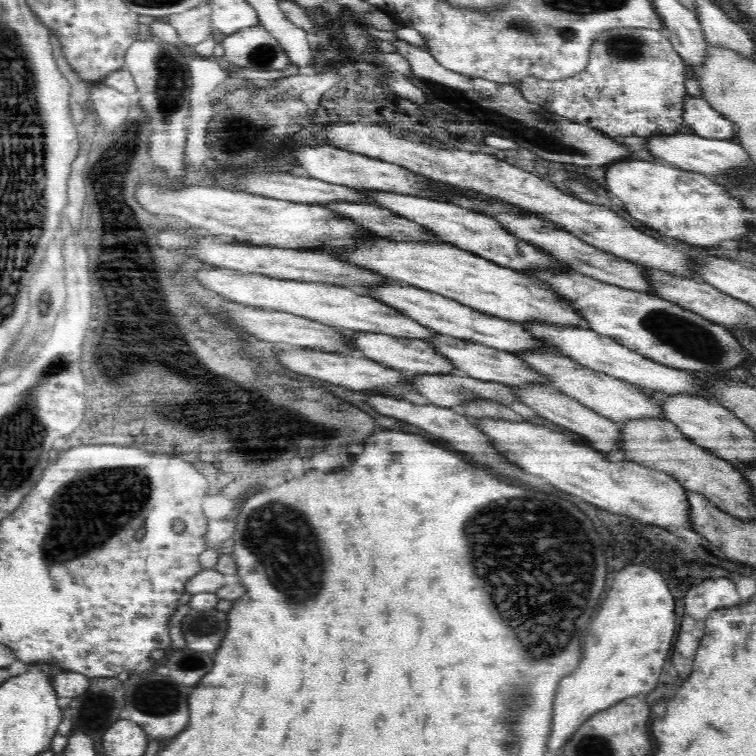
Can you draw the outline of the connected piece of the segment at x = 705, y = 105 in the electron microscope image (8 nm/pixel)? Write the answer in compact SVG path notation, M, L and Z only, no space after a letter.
M687 94L682 118L694 135L718 140L731 140L735 136L734 123L704 99Z

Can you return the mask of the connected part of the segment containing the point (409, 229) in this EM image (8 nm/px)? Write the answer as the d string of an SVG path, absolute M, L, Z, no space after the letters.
M324 202L324 204L318 205L332 209L332 211L338 213L338 215L352 219L352 221L356 222L358 226L364 226L364 228L368 228L368 230L372 230L372 232L376 232L378 236L388 238L388 240L395 240L396 242L418 242L418 240L429 240L430 242L439 242L440 244L445 243L442 239L438 239L434 233L430 233L428 228L424 227L424 225L420 225L416 223L416 221L408 219L408 217L394 215L392 211L378 207L372 203L358 204L356 202Z

